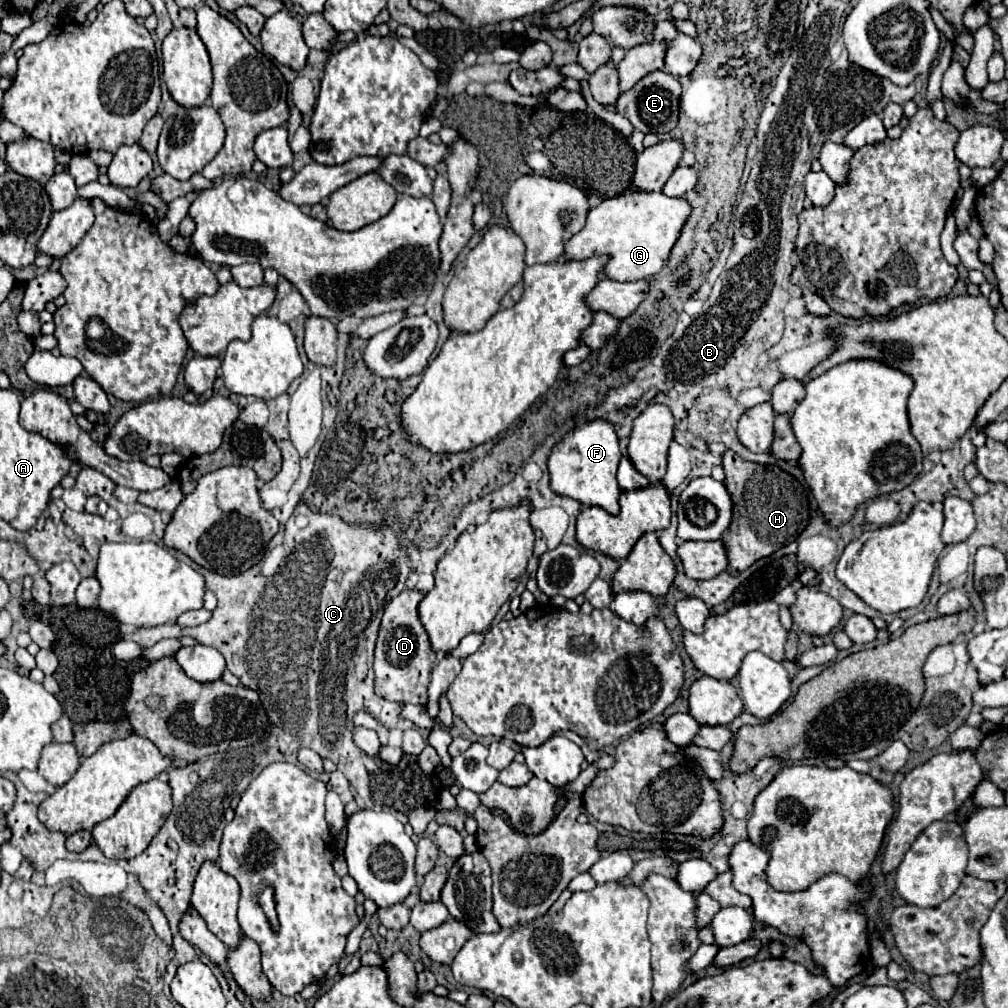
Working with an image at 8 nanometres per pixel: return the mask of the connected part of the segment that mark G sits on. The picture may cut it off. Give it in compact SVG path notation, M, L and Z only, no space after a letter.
M626 191L618 197L604 199L598 207L588 211L586 225L564 247L564 261L582 261L590 257L608 257L602 275L612 281L648 279L666 265L668 253L680 235L684 221L692 207L684 199L666 197L658 193Z

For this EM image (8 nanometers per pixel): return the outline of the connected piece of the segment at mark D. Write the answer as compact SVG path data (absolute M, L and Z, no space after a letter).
M402 591L390 601L384 609L382 623L378 629L376 655L374 655L374 673L376 673L376 695L398 701L398 703L428 703L428 683L430 683L430 665L436 659L432 653L428 635L418 619L418 603L422 601L422 591Z

